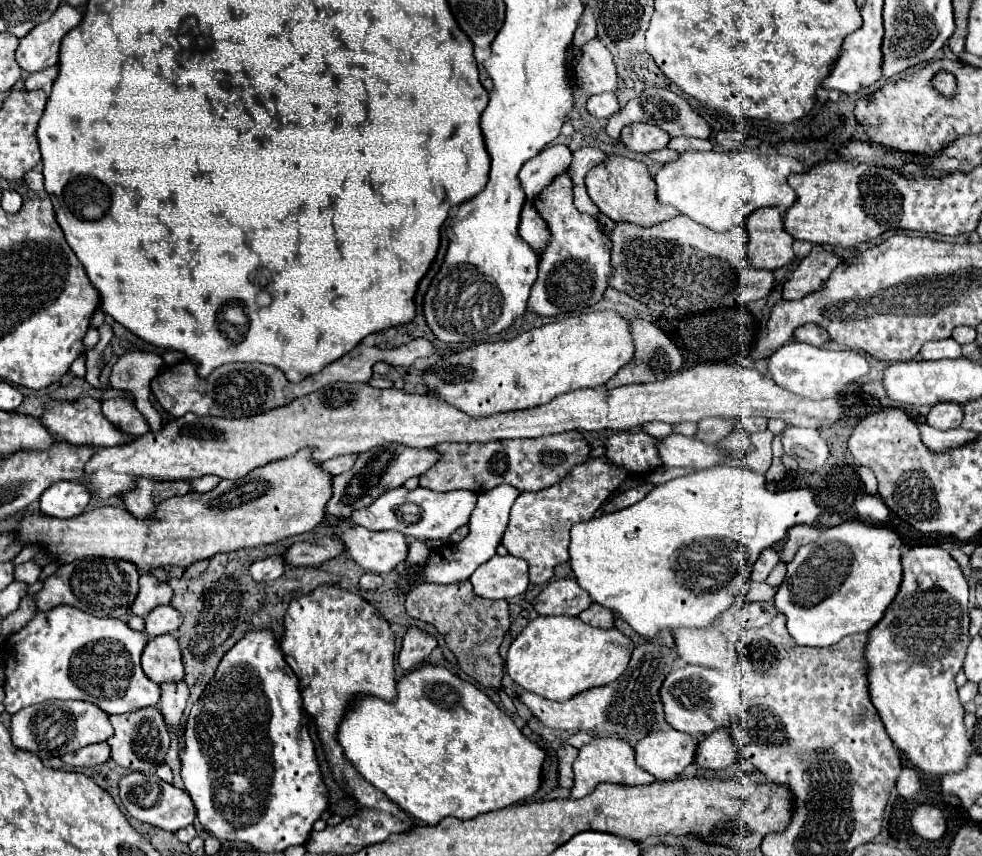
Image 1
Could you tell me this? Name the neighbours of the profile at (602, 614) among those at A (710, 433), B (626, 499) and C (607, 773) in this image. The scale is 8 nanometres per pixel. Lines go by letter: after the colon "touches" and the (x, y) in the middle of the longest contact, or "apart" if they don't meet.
A: apart
B: apart
C: apart

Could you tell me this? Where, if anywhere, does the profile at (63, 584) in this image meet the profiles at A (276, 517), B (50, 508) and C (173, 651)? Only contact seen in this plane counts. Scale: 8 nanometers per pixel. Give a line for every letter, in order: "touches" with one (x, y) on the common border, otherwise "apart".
A: touches (103, 557)
B: apart
C: apart

